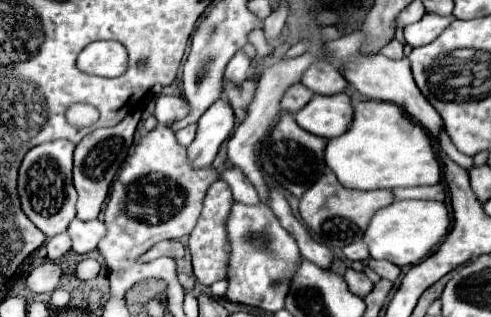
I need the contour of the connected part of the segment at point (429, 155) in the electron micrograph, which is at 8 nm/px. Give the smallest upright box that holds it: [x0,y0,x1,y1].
[325,101,441,189]

